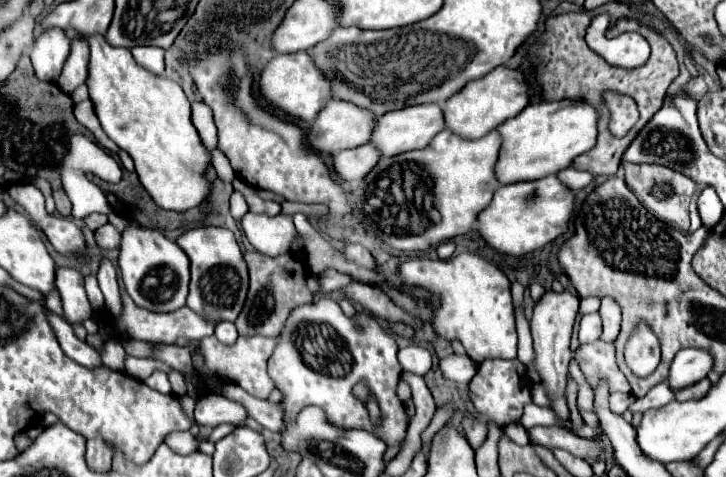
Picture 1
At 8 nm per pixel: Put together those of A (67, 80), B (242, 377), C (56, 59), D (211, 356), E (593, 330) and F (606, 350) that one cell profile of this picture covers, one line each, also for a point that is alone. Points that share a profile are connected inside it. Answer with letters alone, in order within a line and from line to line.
A
B D
C
E
F

